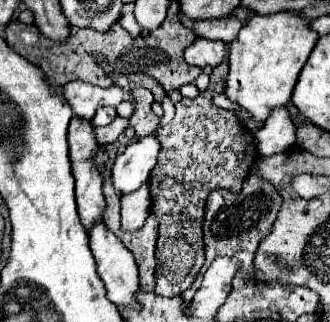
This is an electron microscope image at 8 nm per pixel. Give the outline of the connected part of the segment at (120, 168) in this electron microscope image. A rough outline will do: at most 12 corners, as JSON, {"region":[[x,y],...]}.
{"region":[[156,136],[126,146],[112,166],[120,194],[138,190],[158,156]]}

